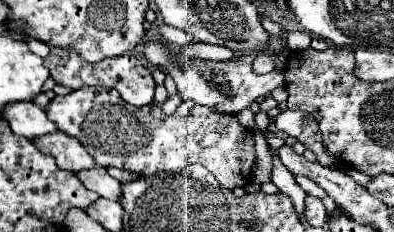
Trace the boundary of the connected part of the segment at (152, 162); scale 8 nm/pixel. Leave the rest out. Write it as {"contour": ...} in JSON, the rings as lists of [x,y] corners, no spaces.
{"contour":[[[84,86],[80,90],[74,90],[66,96],[54,96],[50,106],[46,108],[46,114],[56,126],[78,138],[80,144],[88,150],[88,154],[96,160],[102,168],[120,168],[126,172],[132,172],[136,176],[152,176],[156,172],[180,172],[188,164],[202,164],[206,170],[210,170],[216,180],[228,188],[240,188],[250,182],[252,166],[256,162],[256,150],[254,150],[254,134],[252,130],[244,128],[234,114],[220,114],[208,106],[192,106],[192,110],[186,116],[180,114],[162,114],[160,118],[152,118],[152,104],[148,106],[132,106],[122,100],[122,96],[104,86]]]}

